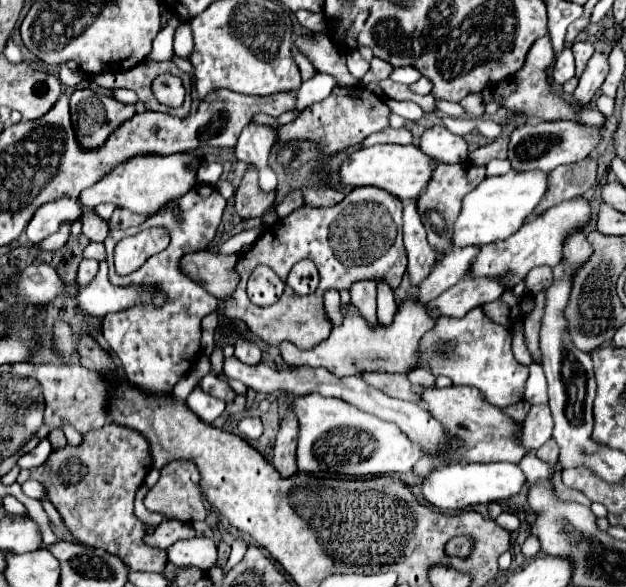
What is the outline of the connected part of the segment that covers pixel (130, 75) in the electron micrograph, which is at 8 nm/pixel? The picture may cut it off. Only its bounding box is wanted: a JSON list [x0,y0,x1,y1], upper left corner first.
[93,61,191,117]

